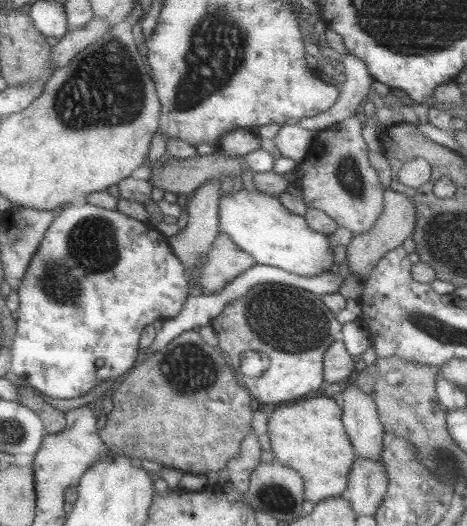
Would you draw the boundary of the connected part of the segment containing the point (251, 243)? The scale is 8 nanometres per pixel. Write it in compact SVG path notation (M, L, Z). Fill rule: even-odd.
M242 189L224 193L219 198L219 229L227 234L244 252L251 254L258 264L275 266L303 277L314 276L330 270L334 251L329 248L329 237L312 230L305 217L290 212L279 197L260 191Z

